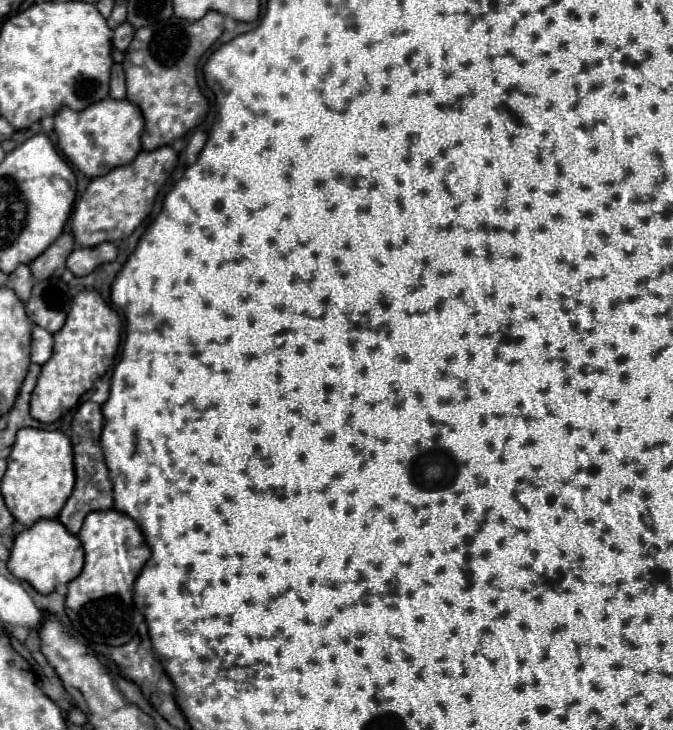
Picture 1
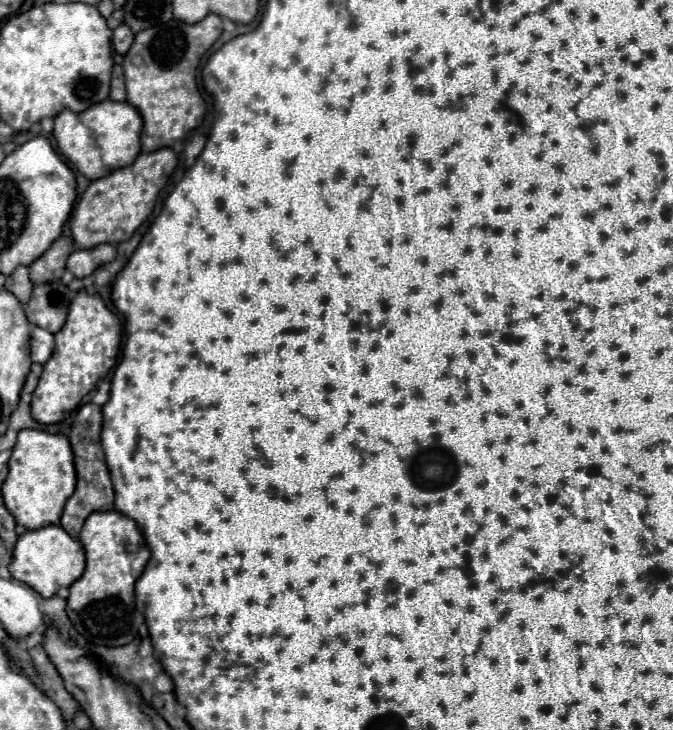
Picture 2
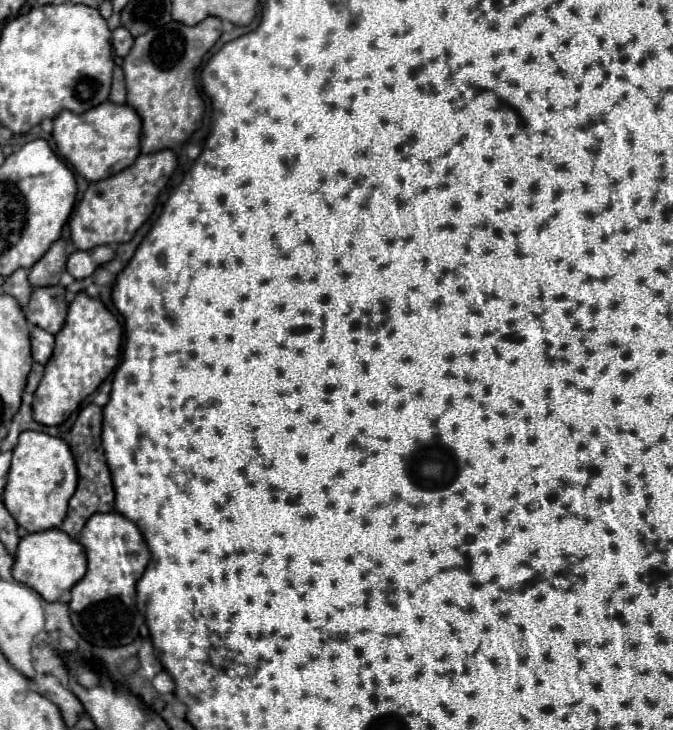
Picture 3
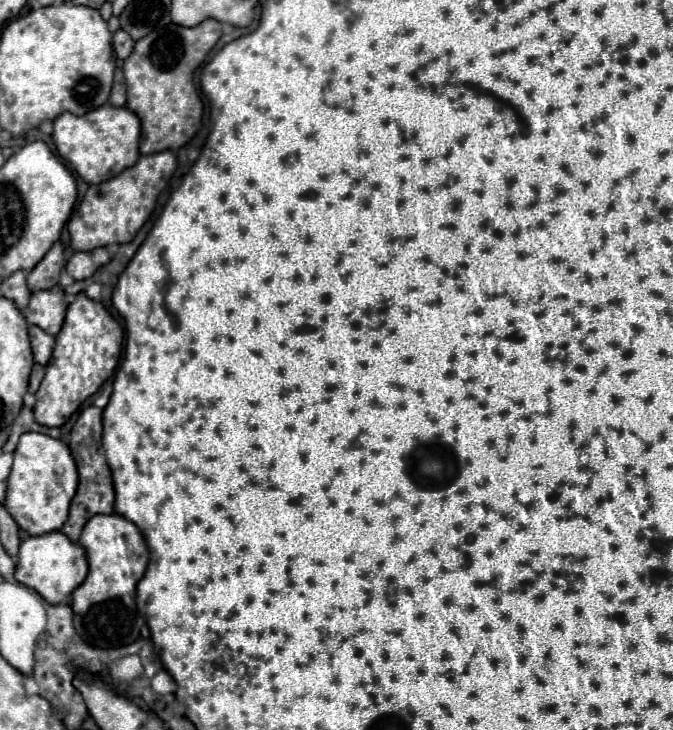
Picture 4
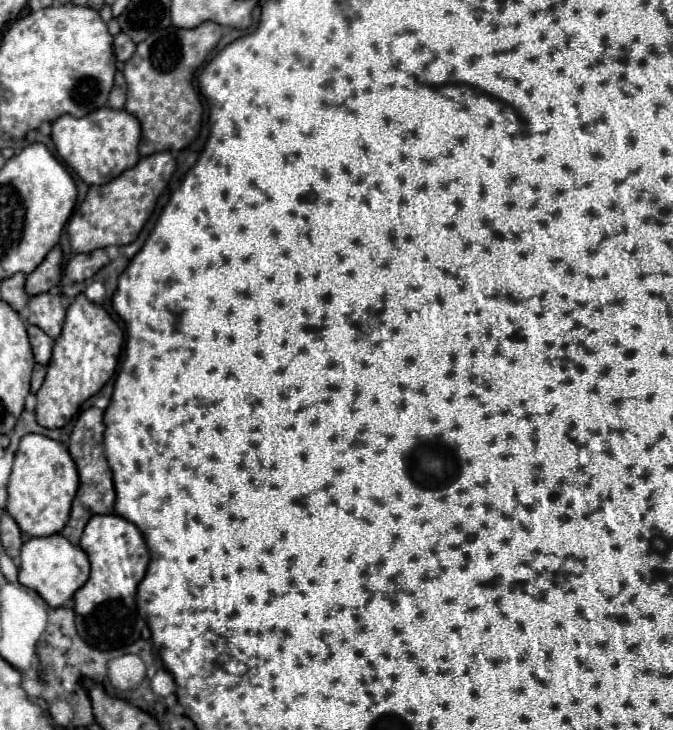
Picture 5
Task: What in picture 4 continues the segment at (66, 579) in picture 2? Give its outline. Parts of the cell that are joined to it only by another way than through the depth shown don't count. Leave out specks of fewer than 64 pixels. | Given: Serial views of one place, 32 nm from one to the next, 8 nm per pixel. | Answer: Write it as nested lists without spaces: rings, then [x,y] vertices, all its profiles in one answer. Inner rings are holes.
[[[62,532],[30,536],[20,544],[16,580],[36,590],[48,604],[62,604],[88,576],[86,552],[80,544],[70,542]]]

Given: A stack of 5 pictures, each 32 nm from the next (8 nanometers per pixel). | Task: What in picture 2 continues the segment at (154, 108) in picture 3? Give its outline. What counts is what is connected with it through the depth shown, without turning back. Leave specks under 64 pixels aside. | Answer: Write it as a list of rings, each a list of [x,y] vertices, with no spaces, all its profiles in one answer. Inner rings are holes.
[[[208,14],[196,24],[184,24],[180,20],[170,20],[162,26],[154,26],[136,34],[134,46],[124,56],[124,76],[128,90],[128,104],[132,104],[142,120],[142,152],[154,152],[160,148],[172,148],[174,142],[186,140],[192,130],[202,124],[206,112],[204,98],[200,96],[192,70],[198,68],[206,50],[222,34],[222,18]],[[140,56],[142,64],[134,64],[132,58]]]

